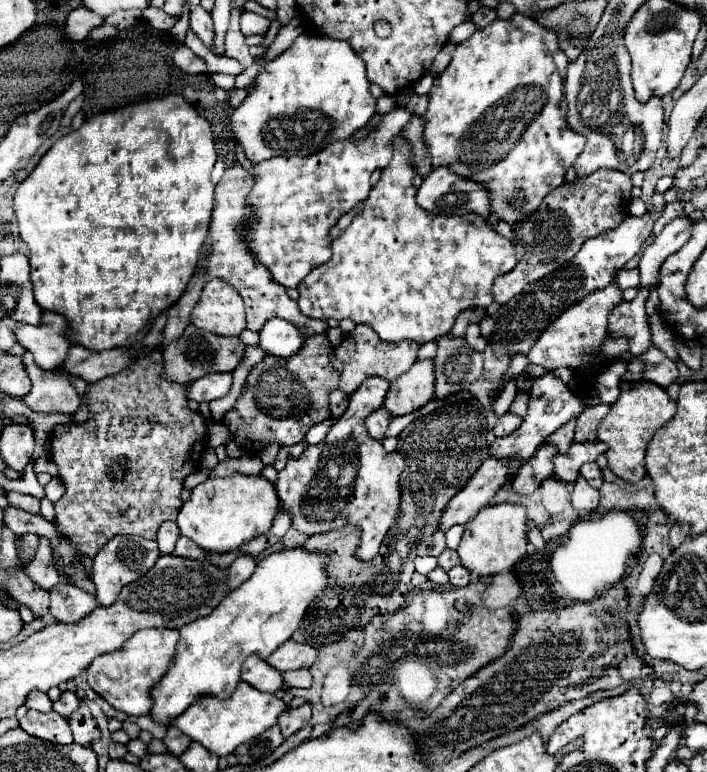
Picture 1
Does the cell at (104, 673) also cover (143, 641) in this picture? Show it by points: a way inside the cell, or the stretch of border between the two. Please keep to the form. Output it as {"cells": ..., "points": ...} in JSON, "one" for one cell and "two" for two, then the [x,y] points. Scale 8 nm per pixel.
{"cells":"one","points":[[126,659]]}

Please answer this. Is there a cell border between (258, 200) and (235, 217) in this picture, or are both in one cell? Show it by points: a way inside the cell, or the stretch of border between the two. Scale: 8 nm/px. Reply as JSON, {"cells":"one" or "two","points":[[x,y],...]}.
{"cells":"two","points":[[252,169],[255,186],[249,197],[247,197],[249,217],[251,218],[249,240],[252,252],[258,253],[258,260],[264,264]]}

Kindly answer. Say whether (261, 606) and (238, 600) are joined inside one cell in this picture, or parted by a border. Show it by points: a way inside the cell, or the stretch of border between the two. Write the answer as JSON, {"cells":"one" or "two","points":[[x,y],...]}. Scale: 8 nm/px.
{"cells":"one","points":[[250,597]]}

